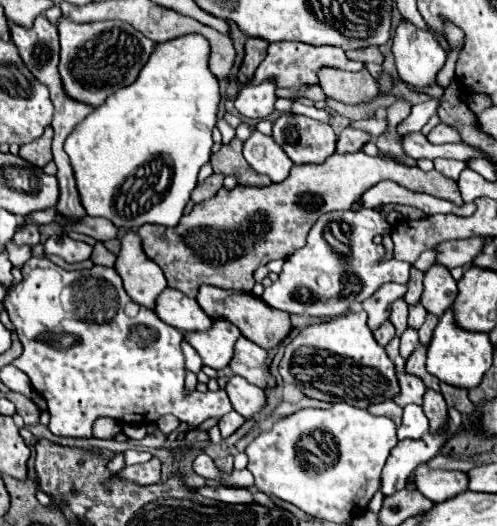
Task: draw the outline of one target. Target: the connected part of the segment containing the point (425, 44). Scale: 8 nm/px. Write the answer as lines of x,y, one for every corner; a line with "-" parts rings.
405,18
395,28
391,50
399,78
419,88
435,84
435,76
447,58
445,48
431,32
417,28

